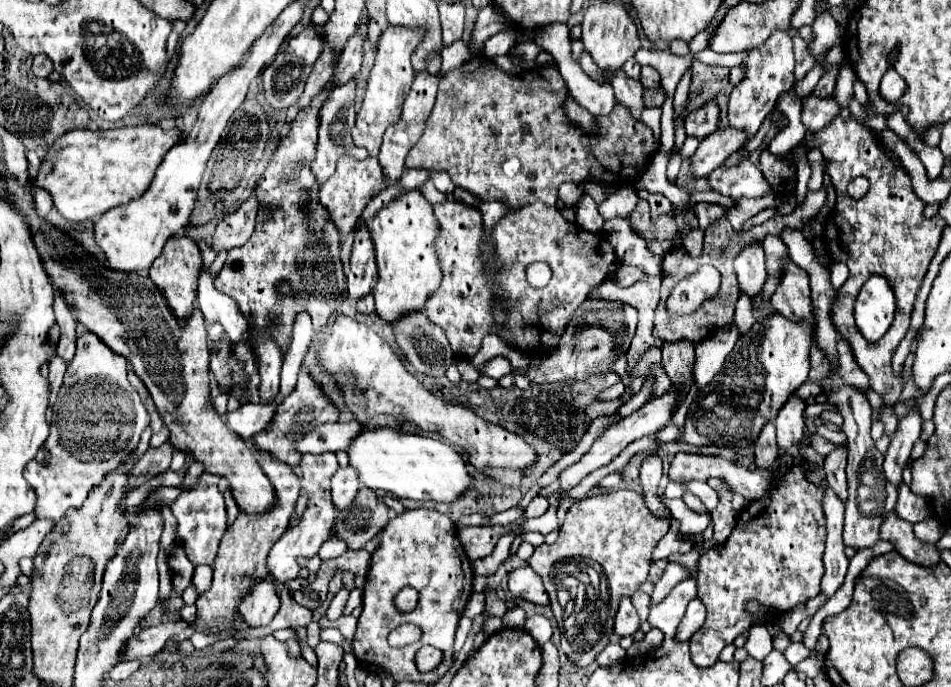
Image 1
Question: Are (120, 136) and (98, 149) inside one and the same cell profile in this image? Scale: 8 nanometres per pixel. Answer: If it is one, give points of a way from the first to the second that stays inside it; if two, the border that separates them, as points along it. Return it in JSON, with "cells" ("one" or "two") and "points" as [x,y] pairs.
{"cells":"one","points":[[124,143]]}

